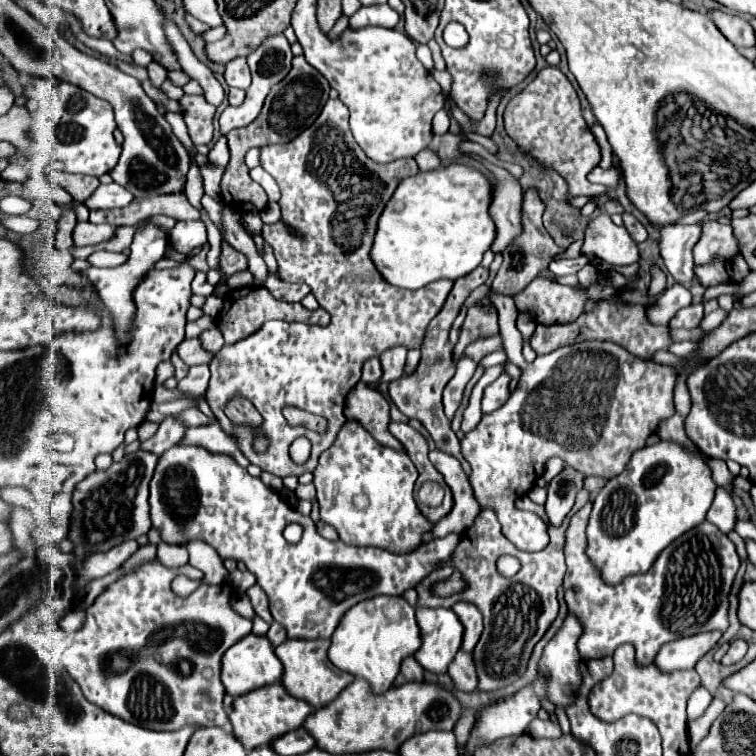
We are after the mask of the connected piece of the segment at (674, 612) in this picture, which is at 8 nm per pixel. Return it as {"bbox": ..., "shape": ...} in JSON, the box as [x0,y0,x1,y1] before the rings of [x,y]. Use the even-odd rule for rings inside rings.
{"bbox":[563,503,739,667],"shape":[[[591,503],[571,517],[565,535],[567,573],[563,579],[567,607],[583,623],[583,635],[577,643],[583,659],[611,657],[617,645],[633,643],[637,649],[635,663],[645,667],[653,661],[659,647],[669,641],[703,631],[725,631],[729,627],[727,595],[739,569],[739,555],[735,543],[713,523],[705,521],[701,527],[693,527],[693,531],[681,535],[677,543],[661,551],[657,563],[645,575],[633,575],[609,587],[585,557],[585,527],[589,513]]]}

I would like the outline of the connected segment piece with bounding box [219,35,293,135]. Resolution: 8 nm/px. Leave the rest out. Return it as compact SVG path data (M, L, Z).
M273 35L269 39L265 39L265 43L261 43L261 47L257 47L257 51L253 51L253 55L247 55L247 63L249 63L249 69L251 69L251 75L253 75L253 83L251 87L247 89L247 95L245 95L245 101L243 105L239 107L225 107L225 111L221 113L219 117L219 125L221 125L221 133L227 135L231 129L237 129L237 127L245 127L249 125L259 113L261 113L261 107L263 107L263 101L269 93L269 89L283 81L285 75L289 73L291 69L291 59L293 59L293 53L291 53L291 47L289 47L289 41L285 39L285 35Z

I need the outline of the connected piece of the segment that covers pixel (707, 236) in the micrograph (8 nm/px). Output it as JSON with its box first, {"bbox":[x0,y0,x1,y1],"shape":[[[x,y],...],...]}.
{"bbox":[693,221,739,265],"shape":[[[705,221],[701,239],[693,249],[695,263],[703,265],[713,259],[713,255],[721,255],[725,259],[731,259],[739,251],[737,239],[733,237],[731,225],[723,225],[717,221]]]}

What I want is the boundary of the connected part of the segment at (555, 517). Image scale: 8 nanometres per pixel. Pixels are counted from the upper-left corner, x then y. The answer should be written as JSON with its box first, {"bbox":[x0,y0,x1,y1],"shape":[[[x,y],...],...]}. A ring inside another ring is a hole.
{"bbox":[545,465,585,525],"shape":[[[565,465],[565,469],[551,479],[545,503],[551,525],[561,525],[563,517],[571,511],[575,503],[575,495],[583,489],[583,481],[585,475],[581,475],[577,469],[569,469],[569,465]]]}

